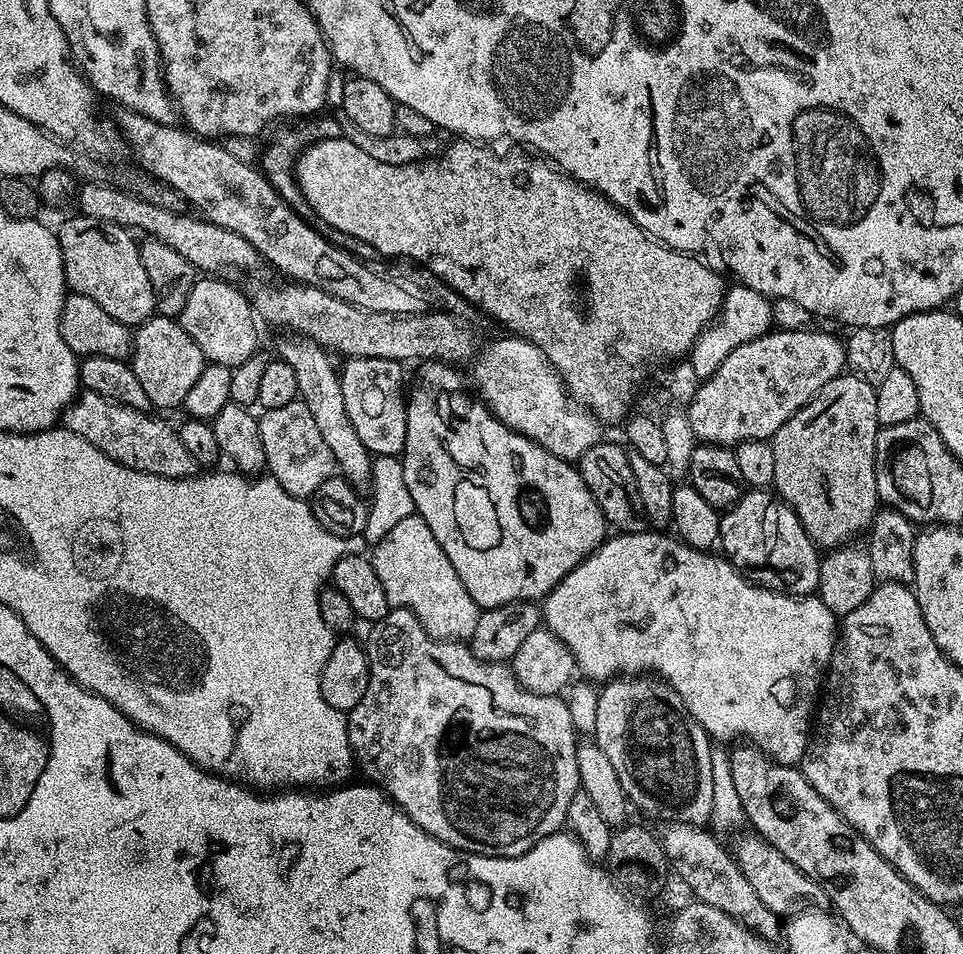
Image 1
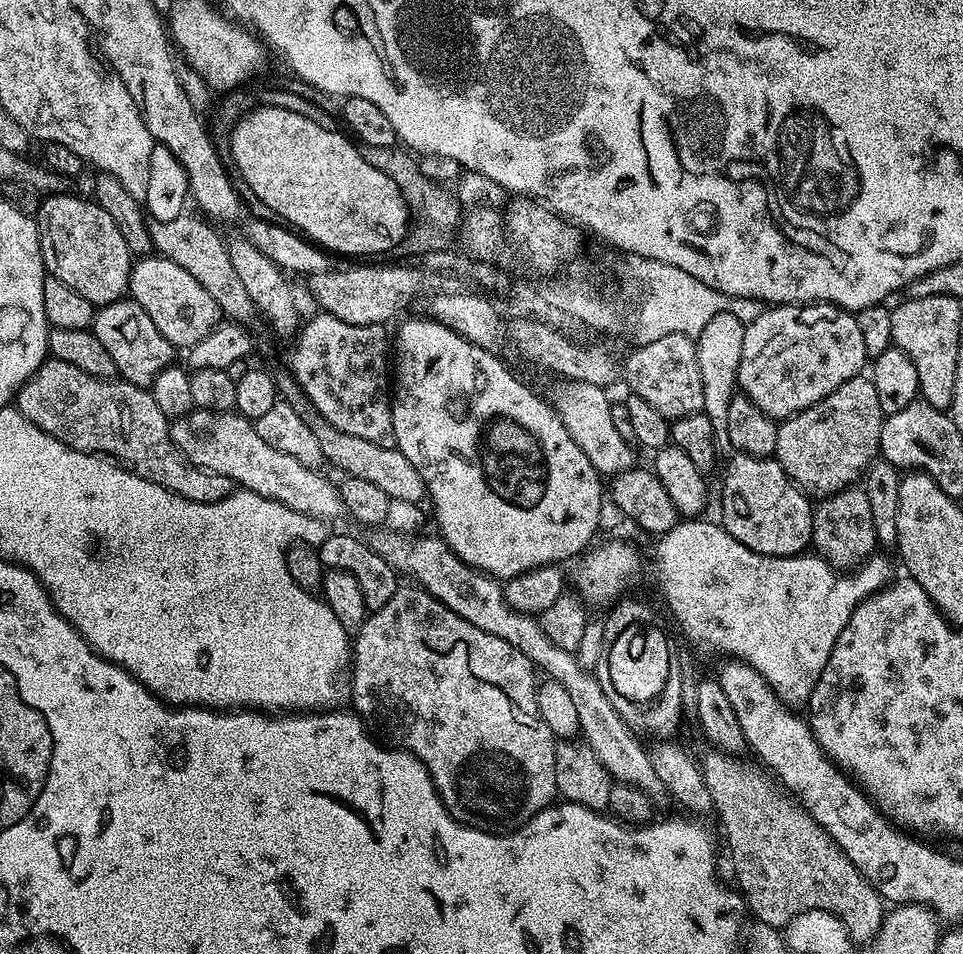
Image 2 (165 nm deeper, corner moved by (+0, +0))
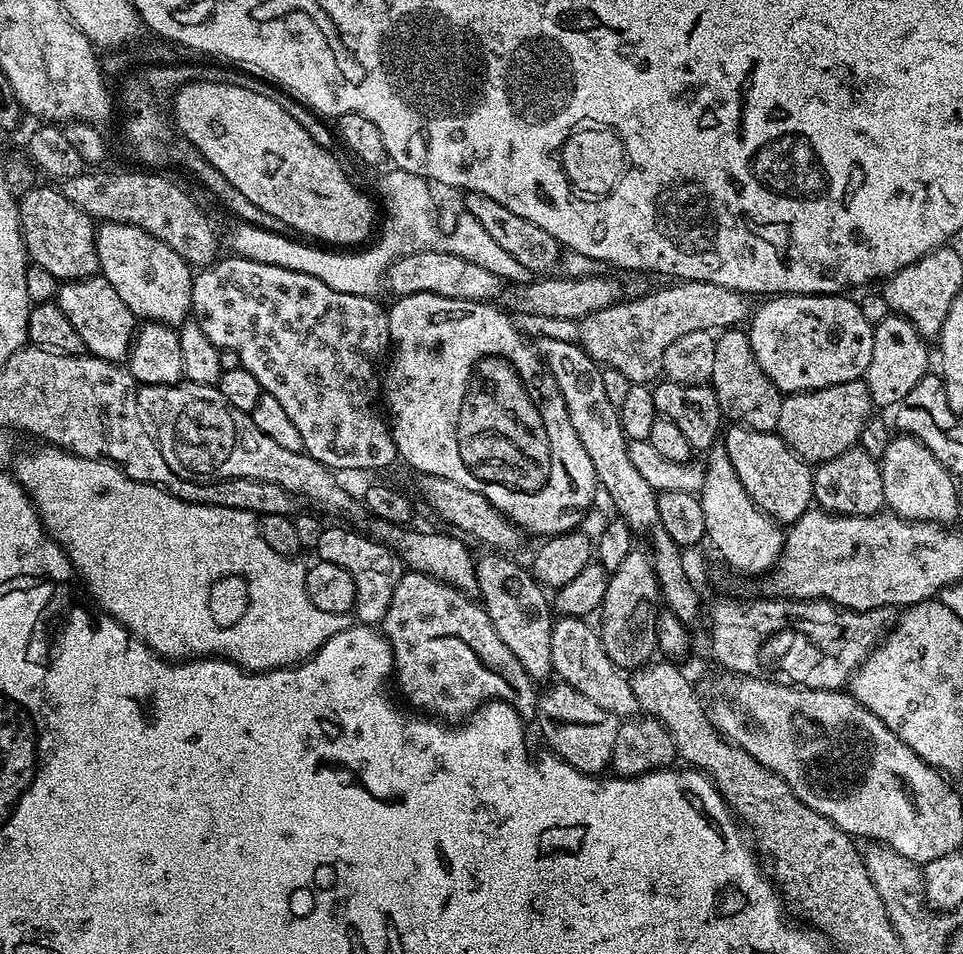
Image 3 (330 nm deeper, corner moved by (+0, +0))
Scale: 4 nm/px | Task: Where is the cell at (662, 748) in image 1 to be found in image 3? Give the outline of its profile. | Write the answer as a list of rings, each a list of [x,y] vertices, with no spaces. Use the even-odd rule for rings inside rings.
[[[640,550],[626,554],[626,558],[622,558],[622,566],[610,573],[604,602],[598,609],[600,640],[604,643],[606,654],[610,654],[610,658],[619,668],[635,669],[651,657],[648,655],[652,648],[654,652],[656,618],[661,604],[660,584],[656,580],[651,555]]]

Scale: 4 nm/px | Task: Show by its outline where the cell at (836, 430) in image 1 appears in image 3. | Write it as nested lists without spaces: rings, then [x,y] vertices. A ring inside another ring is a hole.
[[[863,379],[842,382],[813,392],[785,395],[776,432],[787,442],[788,449],[795,456],[801,456],[807,464],[825,464],[830,458],[838,458],[838,454],[857,447],[862,428],[873,412],[870,390]]]

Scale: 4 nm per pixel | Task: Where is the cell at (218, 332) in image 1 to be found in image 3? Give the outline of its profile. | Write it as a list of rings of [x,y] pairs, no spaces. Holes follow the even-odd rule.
[[[101,223],[96,230],[99,275],[114,286],[118,298],[141,321],[179,326],[192,312],[193,269],[166,242],[158,242],[146,230],[129,224]]]

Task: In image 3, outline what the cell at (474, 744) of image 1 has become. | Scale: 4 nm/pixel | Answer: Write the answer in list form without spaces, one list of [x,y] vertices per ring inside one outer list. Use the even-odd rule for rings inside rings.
[[[405,571],[394,589],[394,598],[390,600],[390,610],[386,610],[382,625],[384,637],[392,647],[395,683],[400,683],[400,692],[413,704],[413,709],[432,718],[467,717],[490,700],[502,700],[511,704],[521,717],[531,717],[538,699],[537,685],[522,670],[522,662],[510,654],[510,646],[498,638],[498,630],[494,630],[483,603],[472,599],[469,593],[459,592],[424,572]]]

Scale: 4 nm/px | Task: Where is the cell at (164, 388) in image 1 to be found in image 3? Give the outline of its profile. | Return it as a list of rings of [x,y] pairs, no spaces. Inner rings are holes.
[[[99,274],[87,276],[85,280],[70,280],[57,287],[54,302],[70,318],[70,326],[78,330],[78,338],[82,338],[85,349],[91,355],[113,362],[127,361],[132,350],[132,341],[138,327],[138,317],[118,298],[114,286],[106,282]]]

